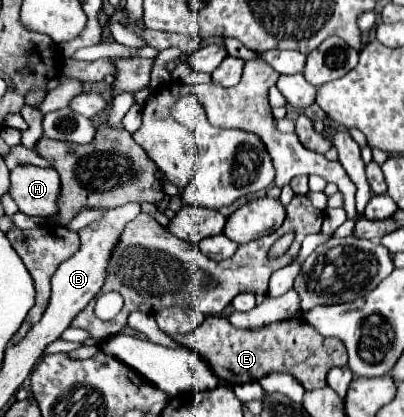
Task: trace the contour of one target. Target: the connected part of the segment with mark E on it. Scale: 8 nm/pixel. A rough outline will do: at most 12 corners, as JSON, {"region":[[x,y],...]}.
{"region":[[206,315],[172,339],[232,385],[288,373],[306,391],[348,363],[304,319],[242,331]]}

